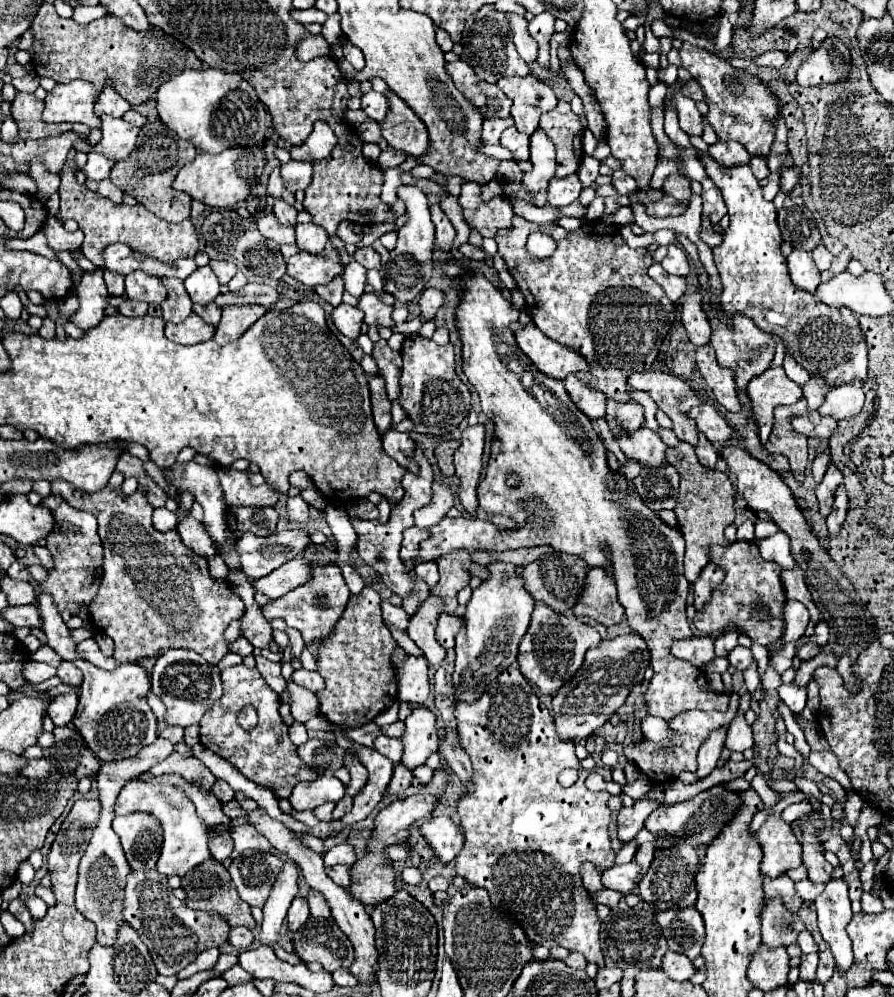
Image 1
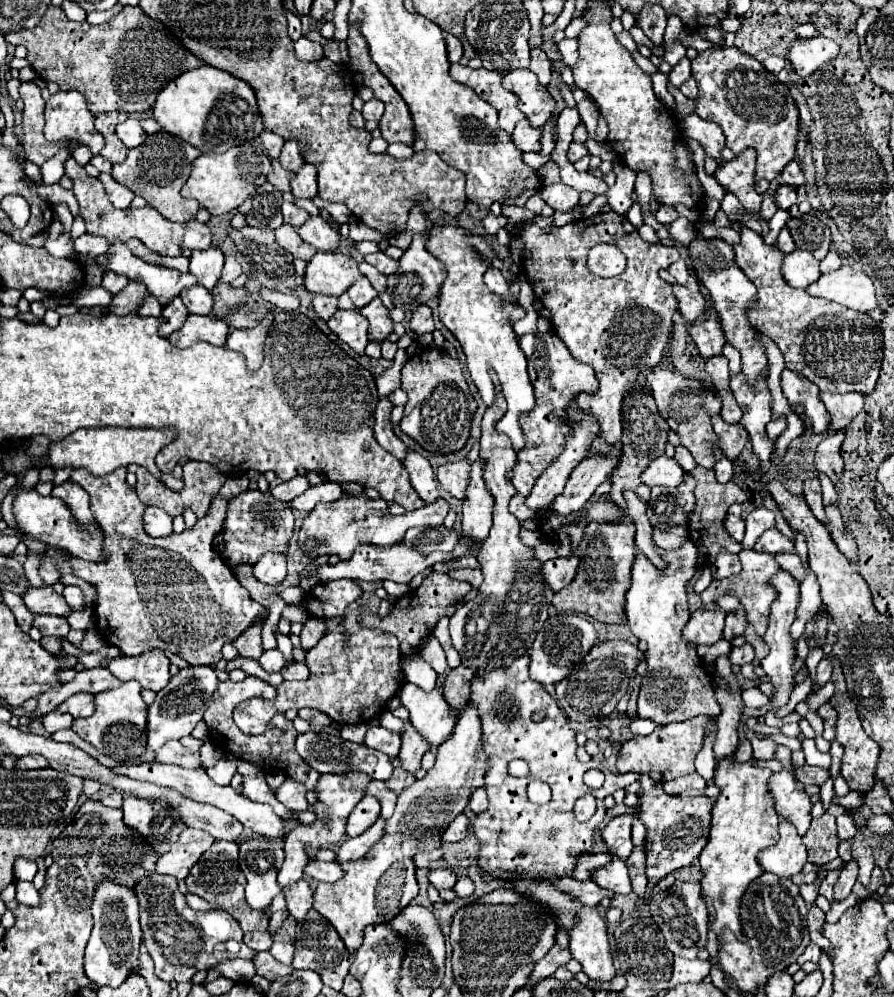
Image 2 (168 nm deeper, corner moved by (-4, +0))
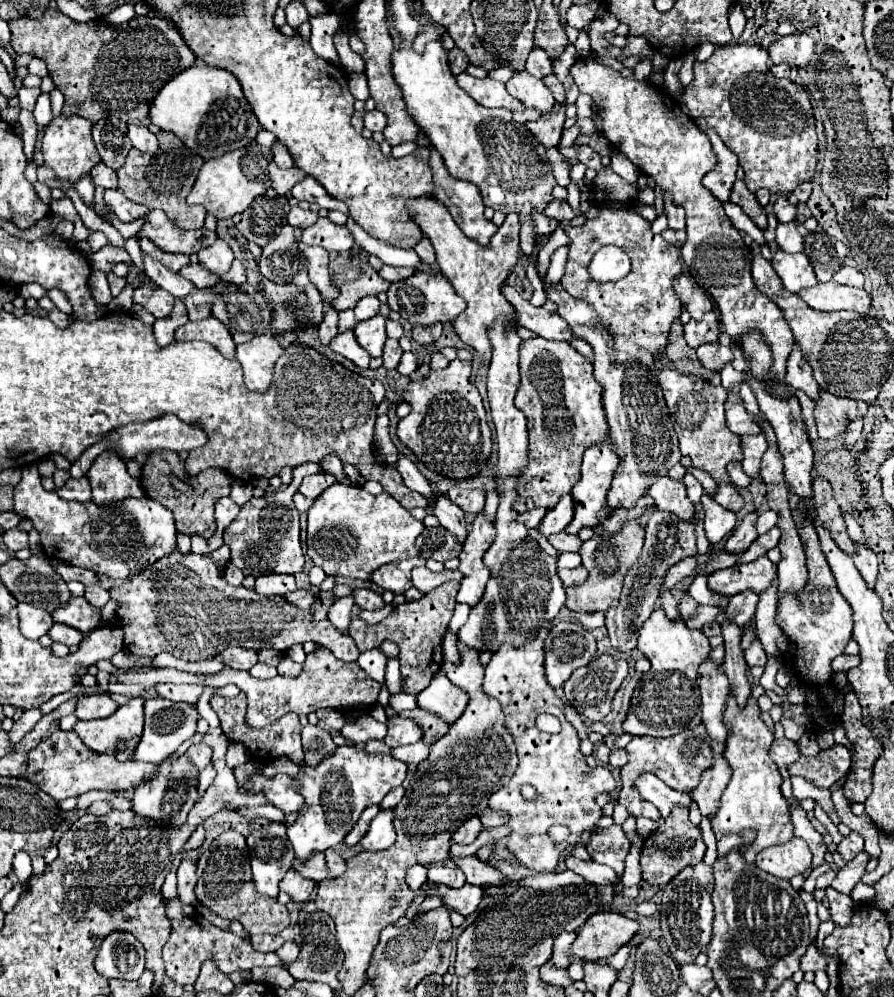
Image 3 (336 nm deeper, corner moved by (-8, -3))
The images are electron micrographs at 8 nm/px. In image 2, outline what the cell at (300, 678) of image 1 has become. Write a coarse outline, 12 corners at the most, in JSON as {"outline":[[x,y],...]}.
{"outline":[[292,662],[282,670],[284,680],[306,680],[308,668]]}

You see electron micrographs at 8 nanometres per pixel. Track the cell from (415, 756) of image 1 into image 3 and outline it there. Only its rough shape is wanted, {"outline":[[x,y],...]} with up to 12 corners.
{"outline":[[446,675],[418,693],[418,707],[452,725],[468,697]]}

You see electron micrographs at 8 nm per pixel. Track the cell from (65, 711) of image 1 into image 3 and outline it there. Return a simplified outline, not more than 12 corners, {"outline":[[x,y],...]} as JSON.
{"outline":[[108,693],[80,697],[78,719],[104,719],[118,709]]}

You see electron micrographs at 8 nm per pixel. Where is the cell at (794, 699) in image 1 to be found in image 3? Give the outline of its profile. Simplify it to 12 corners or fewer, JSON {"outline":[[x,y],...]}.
{"outline":[[840,655],[832,661],[832,671],[848,671],[860,663],[858,655]]}

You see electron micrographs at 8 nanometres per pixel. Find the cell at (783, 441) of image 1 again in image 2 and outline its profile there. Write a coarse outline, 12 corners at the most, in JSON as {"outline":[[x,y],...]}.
{"outline":[[816,480],[804,482],[804,498],[814,516],[828,524],[822,490]]}

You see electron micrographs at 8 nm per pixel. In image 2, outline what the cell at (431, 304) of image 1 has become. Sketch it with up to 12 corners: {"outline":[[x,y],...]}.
{"outline":[[418,308],[408,328],[414,334],[434,332],[432,310]]}

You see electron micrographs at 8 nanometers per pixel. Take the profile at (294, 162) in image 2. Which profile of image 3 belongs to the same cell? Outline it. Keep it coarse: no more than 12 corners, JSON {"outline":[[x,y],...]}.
{"outline":[[280,141],[272,145],[274,163],[282,169],[294,167],[288,155]]}

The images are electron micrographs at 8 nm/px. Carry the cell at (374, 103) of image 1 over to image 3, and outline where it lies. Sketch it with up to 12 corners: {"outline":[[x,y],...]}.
{"outline":[[376,109],[366,111],[364,127],[384,131],[386,115]]}

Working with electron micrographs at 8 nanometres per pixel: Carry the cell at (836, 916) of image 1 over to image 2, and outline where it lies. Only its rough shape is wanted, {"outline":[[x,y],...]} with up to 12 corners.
{"outline":[[858,862],[842,868],[836,884],[834,898],[838,902],[852,892],[858,874]]}

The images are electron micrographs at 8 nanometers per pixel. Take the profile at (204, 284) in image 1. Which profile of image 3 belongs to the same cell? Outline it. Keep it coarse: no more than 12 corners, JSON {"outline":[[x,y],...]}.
{"outline":[[222,239],[198,253],[200,265],[216,275],[230,269],[234,255]]}

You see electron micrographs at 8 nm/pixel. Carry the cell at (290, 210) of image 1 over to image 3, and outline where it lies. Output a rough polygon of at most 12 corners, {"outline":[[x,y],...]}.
{"outline":[[292,207],[288,223],[300,231],[314,225],[318,213]]}

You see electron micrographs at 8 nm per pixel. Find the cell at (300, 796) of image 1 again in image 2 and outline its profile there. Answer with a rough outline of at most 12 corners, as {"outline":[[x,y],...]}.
{"outline":[[286,778],[276,790],[288,810],[308,810],[302,782]]}

